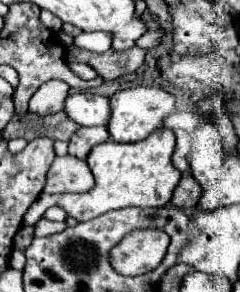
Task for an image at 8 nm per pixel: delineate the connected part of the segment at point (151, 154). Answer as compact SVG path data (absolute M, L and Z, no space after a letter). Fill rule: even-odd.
M169 128L153 132L151 138L135 144L117 144L107 140L89 152L87 164L95 176L95 188L87 194L41 194L39 200L31 204L23 218L23 225L33 226L53 204L61 206L75 220L91 220L109 210L139 206L139 208L159 208L171 200L171 194L181 178L181 172L171 164L171 154L175 150L175 134Z

